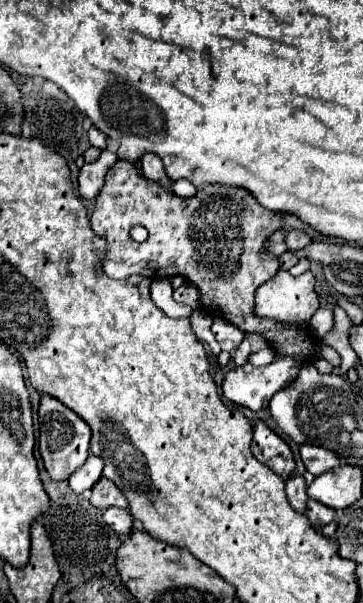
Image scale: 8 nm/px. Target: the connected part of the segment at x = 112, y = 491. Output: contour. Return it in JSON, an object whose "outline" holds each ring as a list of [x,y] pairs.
{"outline":[[[102,477],[102,481],[98,481],[98,485],[94,485],[92,495],[90,495],[90,503],[98,509],[106,509],[110,505],[118,505],[122,509],[128,507],[128,501],[122,495],[122,491],[116,489],[116,485],[106,477]]]}

